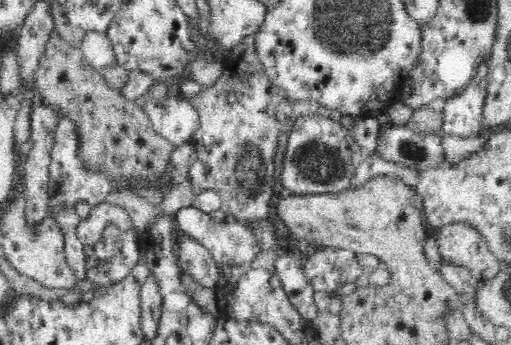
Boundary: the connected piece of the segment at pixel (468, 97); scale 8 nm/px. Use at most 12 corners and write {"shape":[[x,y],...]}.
{"shape":[[488,57],[446,99],[441,133],[477,137]]}

